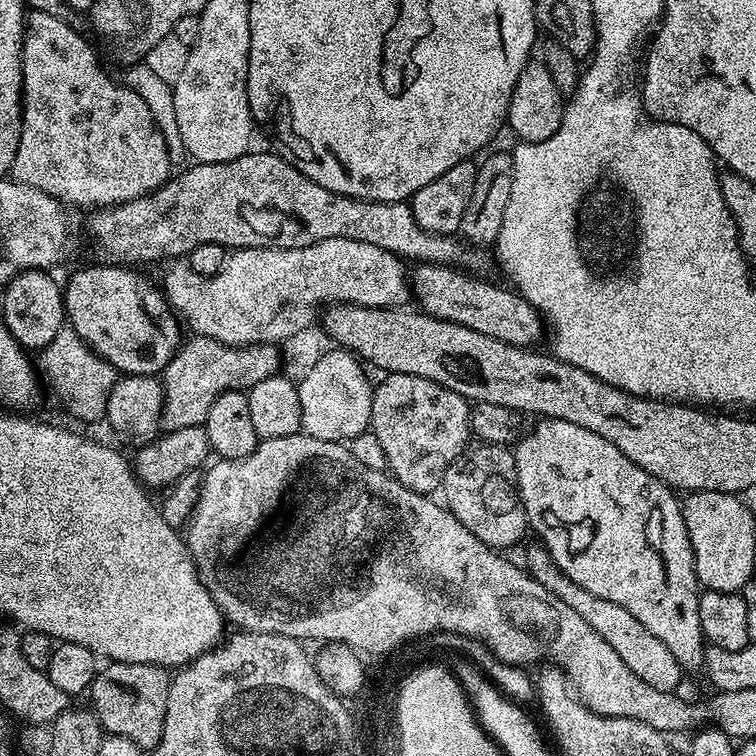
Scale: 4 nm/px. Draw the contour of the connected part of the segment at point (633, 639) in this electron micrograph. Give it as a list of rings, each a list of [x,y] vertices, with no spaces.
[[[535,547],[528,552],[528,575],[537,580],[547,592],[566,602],[566,606],[576,611],[585,622],[590,622],[590,626],[594,626],[594,630],[598,630],[598,634],[602,634],[602,638],[614,646],[618,658],[622,658],[622,662],[626,662],[626,666],[630,666],[630,670],[634,670],[642,682],[650,682],[650,686],[658,686],[658,690],[675,692],[682,679],[682,669],[674,654],[670,654],[670,650],[666,650],[666,646],[662,646],[662,642],[658,642],[658,638],[654,638],[654,634],[650,634],[650,630],[646,630],[646,626],[642,626],[642,622],[638,622],[630,610],[622,610],[622,606],[614,606],[614,602],[606,602],[606,598],[594,598],[590,590],[582,590],[582,586],[570,582],[570,578],[562,574],[544,547]]]

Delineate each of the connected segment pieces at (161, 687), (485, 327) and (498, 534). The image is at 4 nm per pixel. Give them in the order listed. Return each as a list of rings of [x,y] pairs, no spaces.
[[[109,663],[97,671],[90,689],[90,707],[108,736],[121,736],[139,748],[151,750],[162,738],[170,672],[156,664]]]
[[[417,263],[415,267],[411,269],[410,272],[410,292],[414,297],[414,300],[417,300],[419,311],[425,312],[428,316],[433,316],[434,318],[442,318],[446,322],[458,322],[458,326],[470,326],[470,330],[478,330],[478,334],[486,334],[490,338],[498,338],[498,342],[506,342],[507,344],[513,344],[515,348],[532,348],[533,346],[539,345],[536,344],[540,340],[540,335],[543,332],[546,332],[546,324],[542,319],[540,312],[534,306],[530,306],[530,302],[526,302],[526,298],[522,298],[520,293],[513,290],[511,287],[505,286],[503,288],[500,284],[491,284],[488,280],[480,280],[479,275],[469,274],[459,268],[450,268],[447,264],[423,264]]]
[[[483,442],[473,443],[464,449],[464,453],[454,461],[450,470],[446,470],[444,483],[442,485],[442,503],[448,511],[478,538],[487,548],[497,550],[508,550],[512,548],[520,539],[524,532],[529,531],[528,515],[524,512],[524,503],[520,497],[520,488],[516,485],[516,457],[511,447],[502,444],[486,444]]]

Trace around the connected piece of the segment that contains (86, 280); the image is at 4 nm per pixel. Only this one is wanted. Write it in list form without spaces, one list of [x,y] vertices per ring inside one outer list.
[[[99,262],[93,268],[80,268],[68,284],[63,285],[64,315],[67,323],[106,362],[116,367],[117,373],[129,376],[156,376],[180,349],[182,321],[159,287],[156,288],[143,276],[143,271],[132,266],[117,266],[112,262]]]

